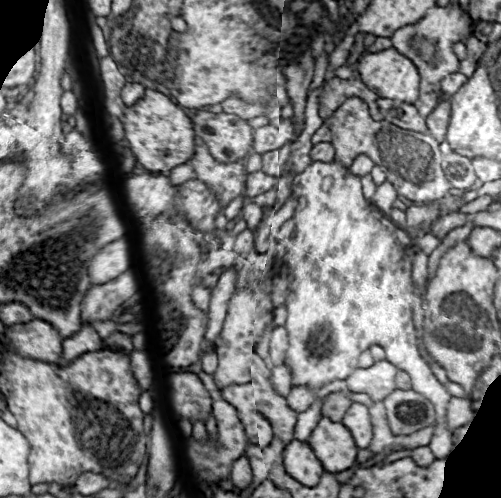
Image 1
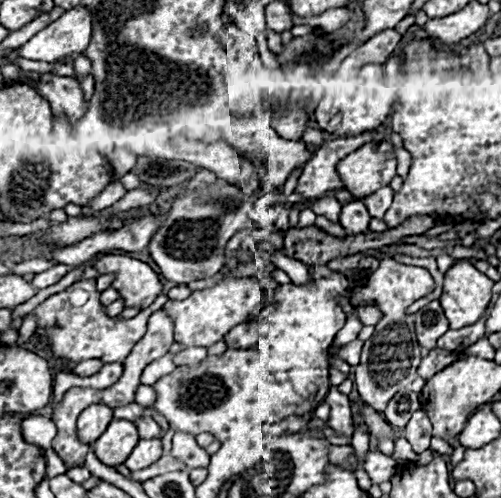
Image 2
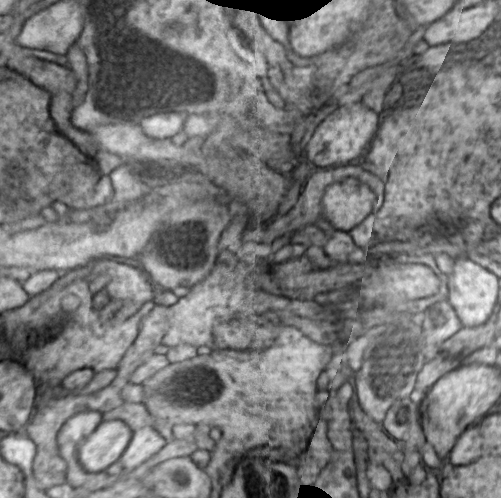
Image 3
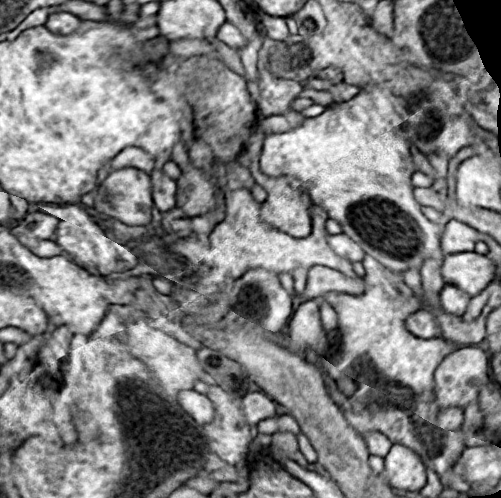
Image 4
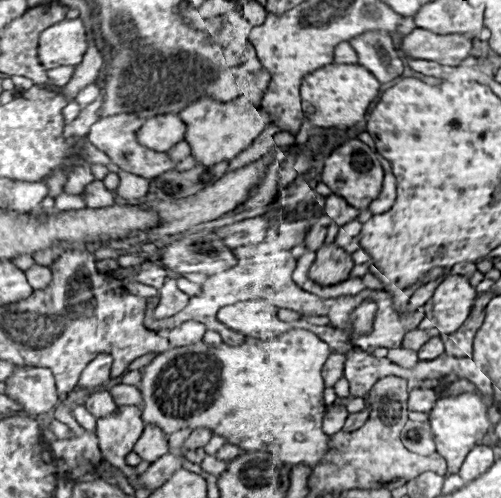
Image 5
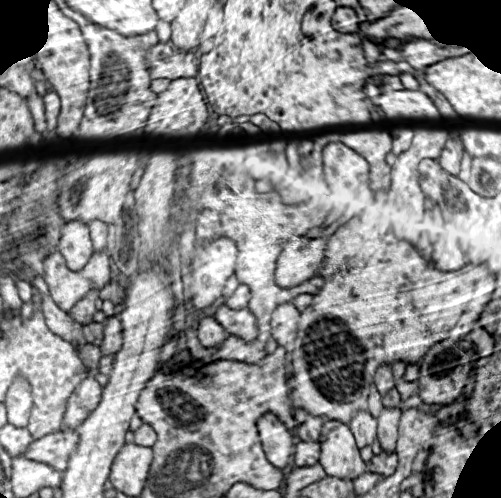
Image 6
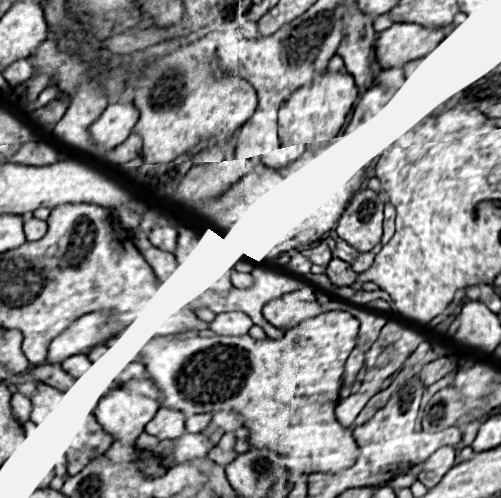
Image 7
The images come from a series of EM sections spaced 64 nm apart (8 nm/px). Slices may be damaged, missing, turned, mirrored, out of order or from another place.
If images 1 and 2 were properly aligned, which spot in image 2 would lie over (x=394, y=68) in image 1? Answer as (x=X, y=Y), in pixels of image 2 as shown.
(x=472, y=294)

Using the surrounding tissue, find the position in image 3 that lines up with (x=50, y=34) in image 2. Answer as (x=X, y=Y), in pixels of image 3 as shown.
(x=44, y=20)

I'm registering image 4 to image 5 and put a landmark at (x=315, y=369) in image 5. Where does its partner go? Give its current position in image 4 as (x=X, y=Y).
(x=296, y=136)

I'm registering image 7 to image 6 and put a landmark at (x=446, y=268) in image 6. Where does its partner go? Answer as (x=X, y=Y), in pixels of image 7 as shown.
(x=338, y=416)

